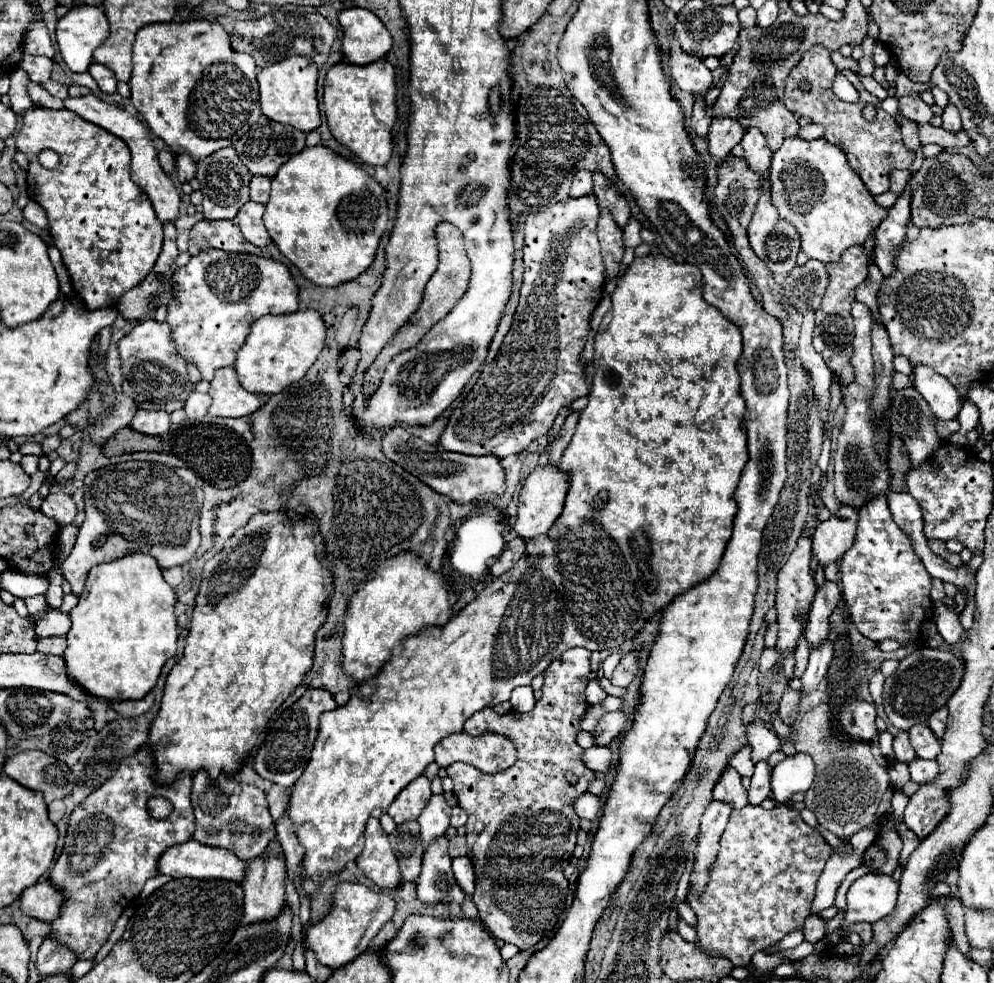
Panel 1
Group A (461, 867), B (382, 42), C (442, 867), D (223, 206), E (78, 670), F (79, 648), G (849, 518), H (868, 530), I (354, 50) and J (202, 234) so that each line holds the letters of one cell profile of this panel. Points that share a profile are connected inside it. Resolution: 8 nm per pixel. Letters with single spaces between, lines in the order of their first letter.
A
B I
C
D
E F
G
H
J

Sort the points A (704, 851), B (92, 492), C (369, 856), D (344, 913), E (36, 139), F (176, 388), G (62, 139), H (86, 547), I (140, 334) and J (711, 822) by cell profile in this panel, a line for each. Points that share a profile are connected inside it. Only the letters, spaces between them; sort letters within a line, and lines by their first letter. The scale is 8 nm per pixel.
A J
B H
C
D
E G
F I

